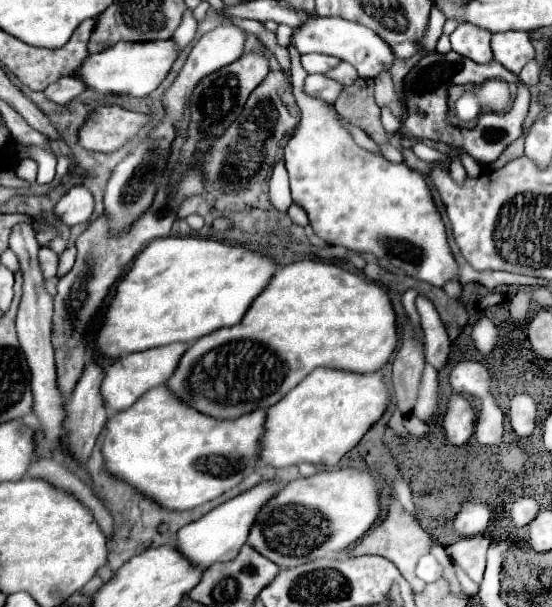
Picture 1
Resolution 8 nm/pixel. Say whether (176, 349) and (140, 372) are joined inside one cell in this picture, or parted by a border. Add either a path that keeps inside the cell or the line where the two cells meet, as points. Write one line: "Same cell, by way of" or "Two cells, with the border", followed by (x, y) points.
Same cell, by way of (155, 361)

